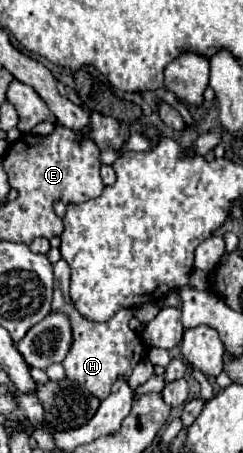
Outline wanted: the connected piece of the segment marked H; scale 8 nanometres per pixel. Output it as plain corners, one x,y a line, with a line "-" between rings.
59,260
53,264
55,272
55,294
53,294
53,310
61,310
69,316
73,326
73,346
63,360
63,368
67,372
67,378
77,382
81,388
89,390
99,400
105,400
111,392
111,386
117,378
129,378
133,368
147,358
147,346
139,338
137,348
137,334
129,328
129,320
133,318
133,312
129,308
119,310
109,322
89,322
83,314
77,314
77,308
73,306
69,298
69,264
65,260

